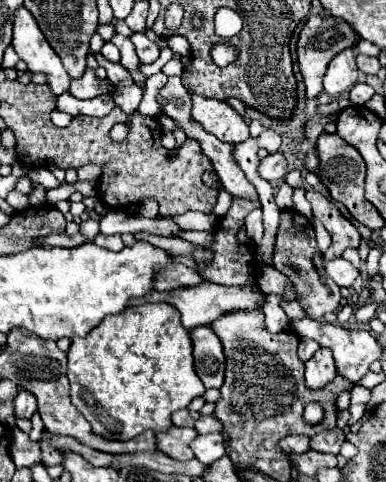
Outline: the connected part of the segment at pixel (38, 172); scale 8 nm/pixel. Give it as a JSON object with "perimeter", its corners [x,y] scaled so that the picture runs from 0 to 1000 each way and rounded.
{"perimeter":[[[119,349],[75,351],[73,365],[83,378],[106,382],[119,392],[148,390],[153,386],[153,376]]]}

